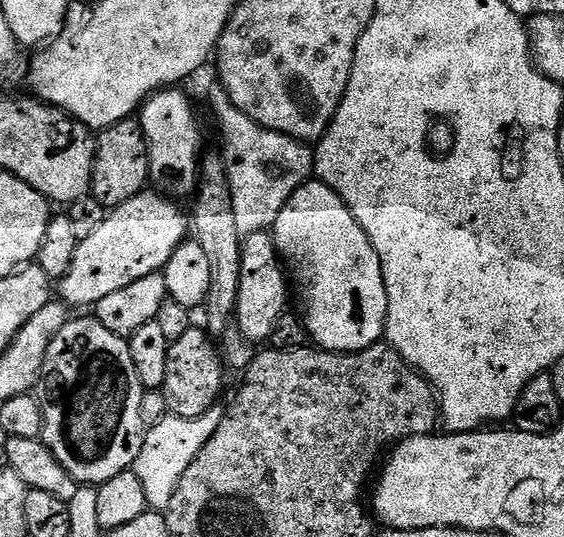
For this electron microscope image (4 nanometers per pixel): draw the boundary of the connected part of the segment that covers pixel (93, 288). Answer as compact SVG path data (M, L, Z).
M145 190L130 198L130 202L111 209L106 222L80 242L70 270L58 281L59 299L73 309L91 309L102 298L130 286L130 282L165 268L190 236L189 213L187 216L176 204L179 203L175 199L159 191Z

